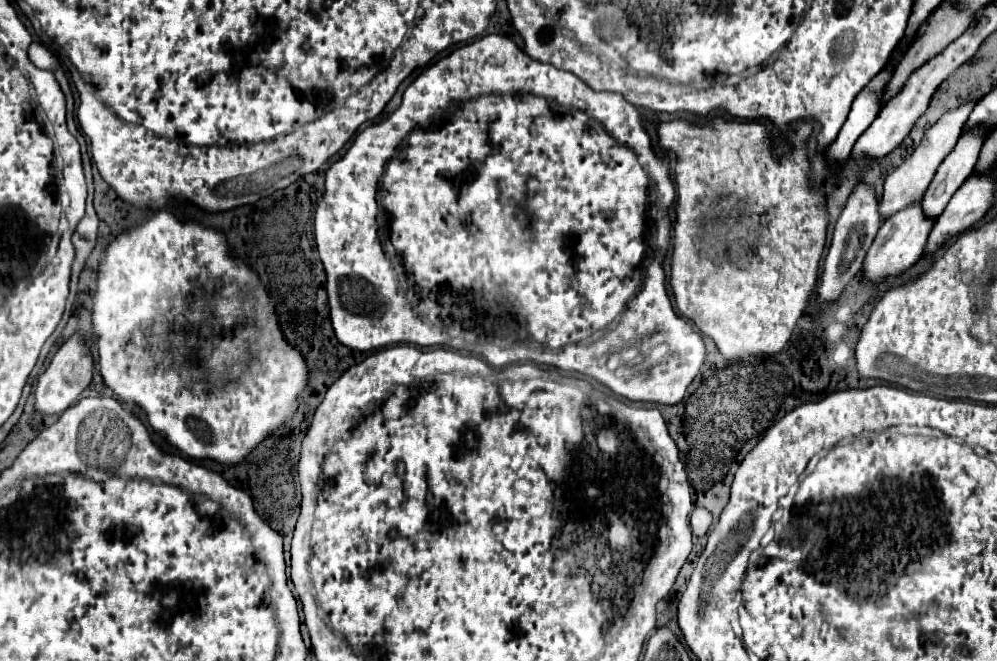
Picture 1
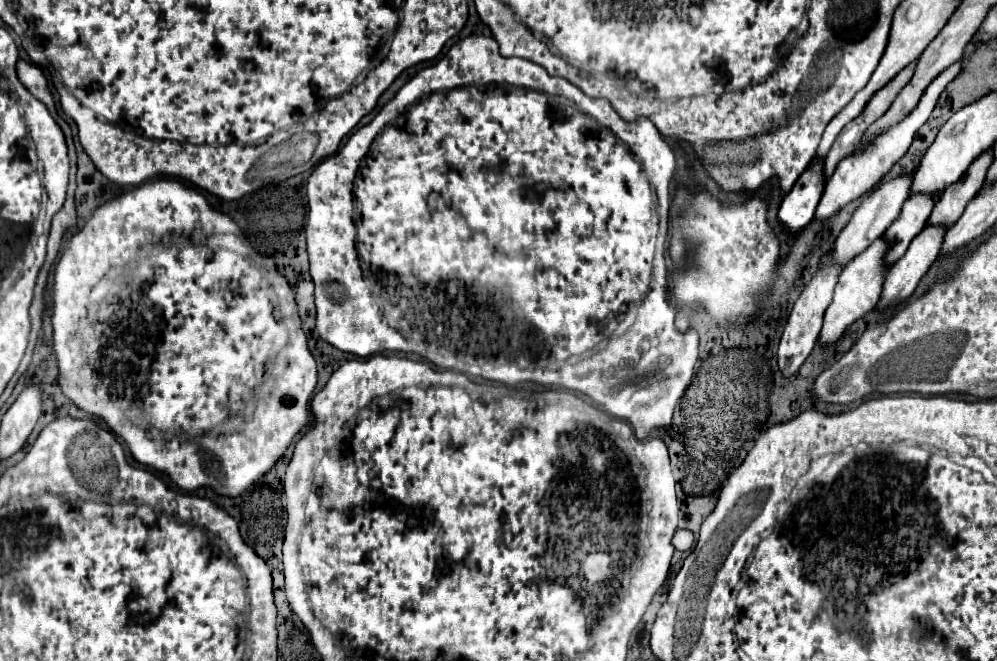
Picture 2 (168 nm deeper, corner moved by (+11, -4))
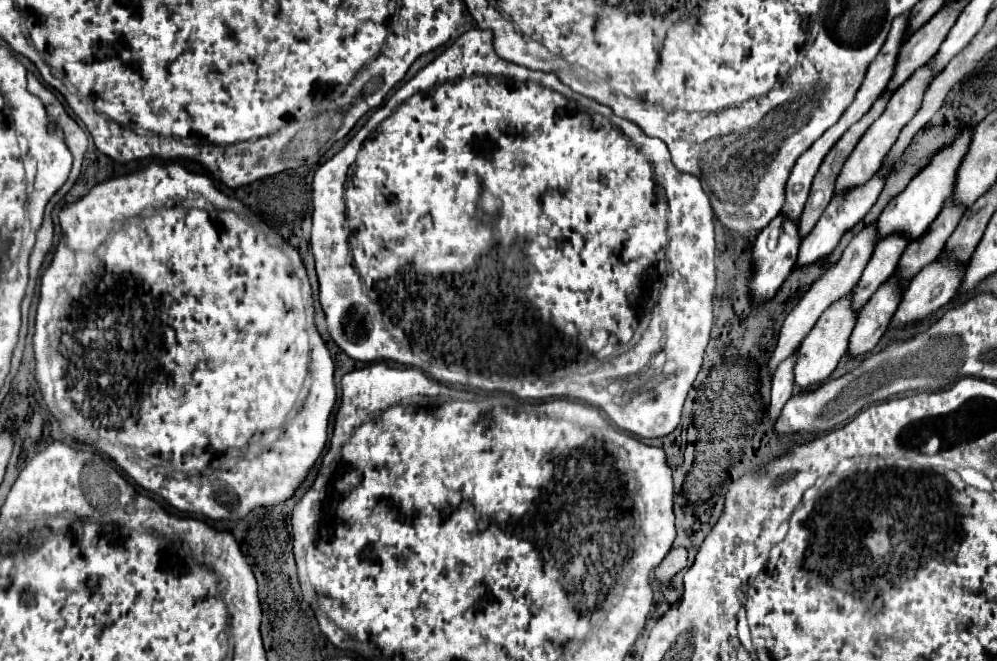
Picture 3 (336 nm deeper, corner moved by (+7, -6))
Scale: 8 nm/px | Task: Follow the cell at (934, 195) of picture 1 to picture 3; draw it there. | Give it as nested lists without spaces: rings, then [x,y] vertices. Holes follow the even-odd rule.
[[[892,233],[878,241],[876,251],[864,269],[856,289],[854,289],[854,309],[862,309],[864,303],[874,295],[874,291],[896,271],[904,247],[908,247],[908,237],[902,233]]]

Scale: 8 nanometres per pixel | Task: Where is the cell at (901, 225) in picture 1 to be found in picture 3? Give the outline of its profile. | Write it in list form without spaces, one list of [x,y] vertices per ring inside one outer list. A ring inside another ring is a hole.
[[[852,293],[840,297],[836,303],[832,303],[832,307],[828,307],[828,311],[824,311],[824,315],[818,319],[816,327],[808,333],[808,337],[800,345],[800,351],[798,351],[800,359],[798,359],[796,371],[794,371],[794,379],[796,379],[798,387],[806,389],[810,385],[818,385],[836,369],[838,361],[848,351],[848,339],[856,327],[856,319],[858,319],[858,313],[852,307]]]

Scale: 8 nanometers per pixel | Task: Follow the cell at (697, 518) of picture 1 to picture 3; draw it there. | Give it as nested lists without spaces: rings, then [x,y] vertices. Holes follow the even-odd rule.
[[[676,547],[676,549],[672,549],[672,551],[664,557],[664,561],[660,563],[660,567],[656,569],[656,577],[658,577],[660,581],[670,581],[672,575],[676,575],[678,571],[682,571],[682,569],[686,567],[686,559],[688,559],[686,547]]]

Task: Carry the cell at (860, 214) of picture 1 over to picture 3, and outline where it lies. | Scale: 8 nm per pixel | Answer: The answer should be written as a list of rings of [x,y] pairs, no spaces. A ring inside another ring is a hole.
[[[794,351],[788,359],[784,359],[776,373],[774,373],[774,379],[772,379],[772,401],[770,401],[770,415],[772,415],[772,421],[780,415],[784,403],[792,397],[794,393],[794,367],[796,367],[796,361],[798,361],[798,351]]]

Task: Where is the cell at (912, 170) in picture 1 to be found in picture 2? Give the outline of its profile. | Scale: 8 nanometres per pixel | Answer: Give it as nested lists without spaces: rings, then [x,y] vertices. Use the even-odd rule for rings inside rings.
[[[912,173],[892,179],[888,183],[882,183],[874,191],[870,191],[870,195],[864,197],[862,205],[854,211],[852,219],[848,221],[848,225],[842,229],[842,233],[838,235],[838,239],[834,243],[832,259],[836,265],[846,267],[856,255],[860,255],[868,245],[872,245],[872,241],[876,241],[888,229],[888,225],[898,217],[904,201],[910,197],[910,183],[912,183]]]

